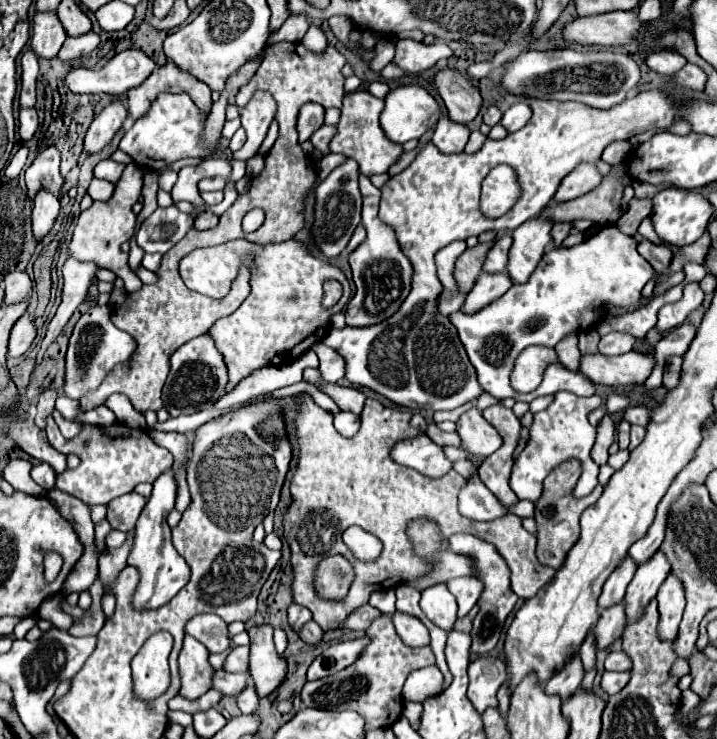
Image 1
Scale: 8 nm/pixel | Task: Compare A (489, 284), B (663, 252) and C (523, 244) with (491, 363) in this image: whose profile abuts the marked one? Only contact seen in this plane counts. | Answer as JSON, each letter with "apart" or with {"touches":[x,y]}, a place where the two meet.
{"A":{"touches":[487,304]},"B":{"touches":[644,258]},"C":{"touches":[534,269]}}

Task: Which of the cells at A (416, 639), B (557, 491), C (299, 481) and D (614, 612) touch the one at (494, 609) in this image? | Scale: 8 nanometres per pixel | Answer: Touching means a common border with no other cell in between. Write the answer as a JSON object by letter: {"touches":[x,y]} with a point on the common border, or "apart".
{"A":"apart","B":"apart","C":{"touches":[498,554]},"D":"apart"}

